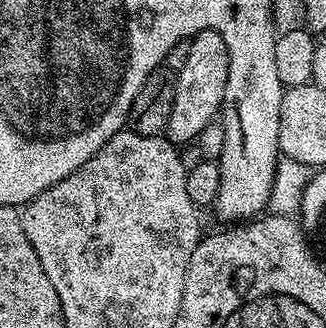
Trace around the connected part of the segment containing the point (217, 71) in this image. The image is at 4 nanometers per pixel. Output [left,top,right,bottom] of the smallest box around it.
[167,30,231,144]

